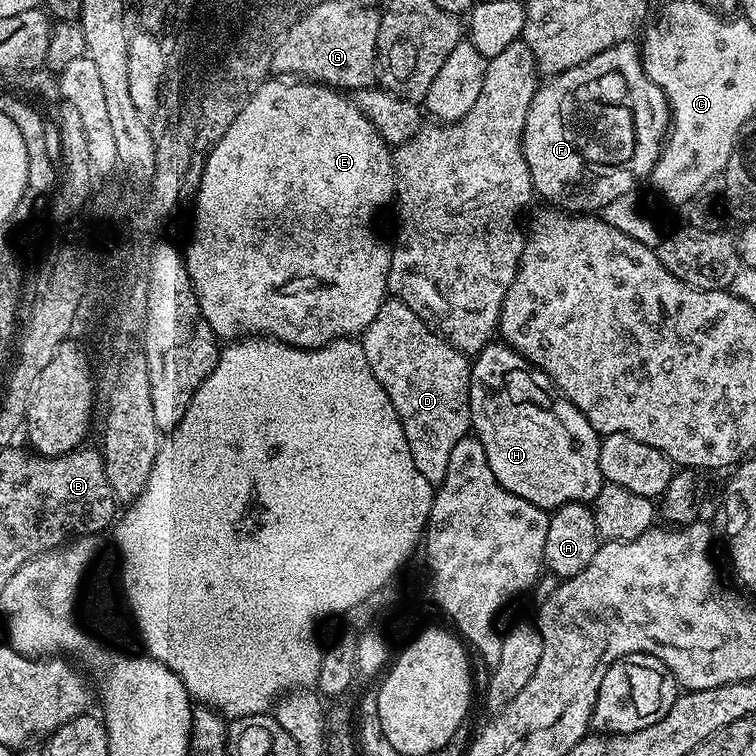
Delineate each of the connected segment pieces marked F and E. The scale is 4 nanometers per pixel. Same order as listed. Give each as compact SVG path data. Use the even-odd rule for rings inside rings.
M623 40L621 44L594 54L586 62L570 70L545 79L537 87L526 114L524 127L524 157L526 166L530 166L532 186L537 197L549 200L551 207L569 214L596 214L603 210L614 198L627 196L633 191L636 180L651 177L652 168L658 162L660 150L670 131L670 113L664 91L646 74L640 61L639 47L632 40ZM604 74L616 74L614 78L603 78ZM622 85L622 86L620 86ZM615 100L632 100L632 128L604 129L604 104Z
M268 78L246 102L242 113L243 116L232 125L228 136L222 137L204 157L204 169L195 185L196 205L192 208L192 241L188 244L188 252L186 248L186 263L196 301L210 330L224 342L239 340L245 334L251 334L281 340L295 348L320 348L323 344L335 340L359 337L370 326L370 322L389 295L388 275L392 250L389 241L384 241L376 229L376 215L379 214L380 207L387 200L389 203L396 195L396 171L392 165L389 145L352 98L326 84Z

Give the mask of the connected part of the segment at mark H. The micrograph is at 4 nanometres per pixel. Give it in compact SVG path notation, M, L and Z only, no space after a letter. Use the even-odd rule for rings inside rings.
M490 342L482 351L475 353L471 361L471 372L469 374L469 418L471 420L471 431L476 439L482 442L482 450L486 450L486 462L490 462L490 470L494 470L494 478L507 492L518 494L518 498L526 498L534 506L545 510L555 510L563 504L588 504L595 501L600 493L600 488L606 483L602 470L600 469L600 441L601 433L590 426L590 422L578 410L578 406L571 404L562 393L554 386L554 382L545 372L535 368L525 356L520 356L512 348L503 342Z

